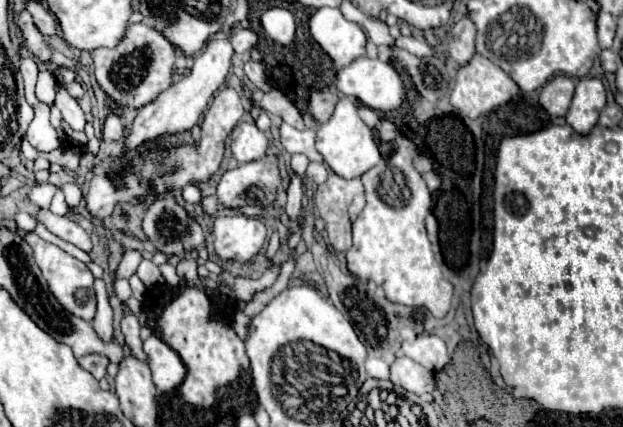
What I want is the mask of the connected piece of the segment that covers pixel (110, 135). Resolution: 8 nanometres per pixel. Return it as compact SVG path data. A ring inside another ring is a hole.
M108 114L108 118L104 120L104 128L102 128L102 140L104 142L122 140L124 132L126 132L126 126L124 126L122 118L116 114Z

